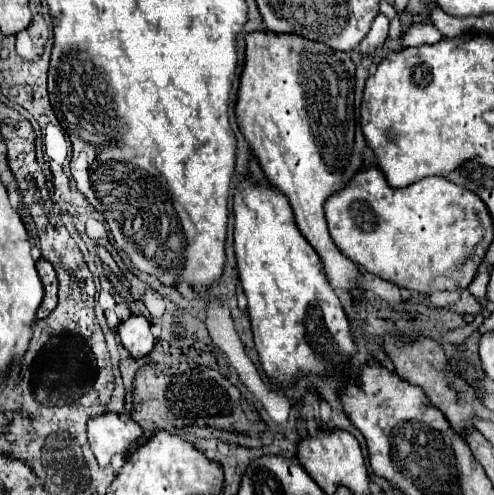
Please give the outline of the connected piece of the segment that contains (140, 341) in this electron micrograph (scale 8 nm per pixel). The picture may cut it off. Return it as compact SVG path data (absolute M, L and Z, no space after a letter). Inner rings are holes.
M136 314L120 322L118 334L120 334L120 342L134 358L142 358L150 354L156 342L156 338L150 332L150 322L144 316L136 316Z

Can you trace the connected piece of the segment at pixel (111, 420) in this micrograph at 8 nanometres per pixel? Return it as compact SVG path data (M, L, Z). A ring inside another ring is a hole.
M104 412L88 420L88 442L100 466L108 466L114 454L126 454L140 438L142 428L116 412Z

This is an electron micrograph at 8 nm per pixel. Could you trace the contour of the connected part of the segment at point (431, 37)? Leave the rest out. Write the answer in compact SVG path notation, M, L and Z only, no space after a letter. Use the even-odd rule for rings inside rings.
M430 22L410 24L410 28L402 34L402 46L420 46L420 44L434 44L442 38L442 34Z

